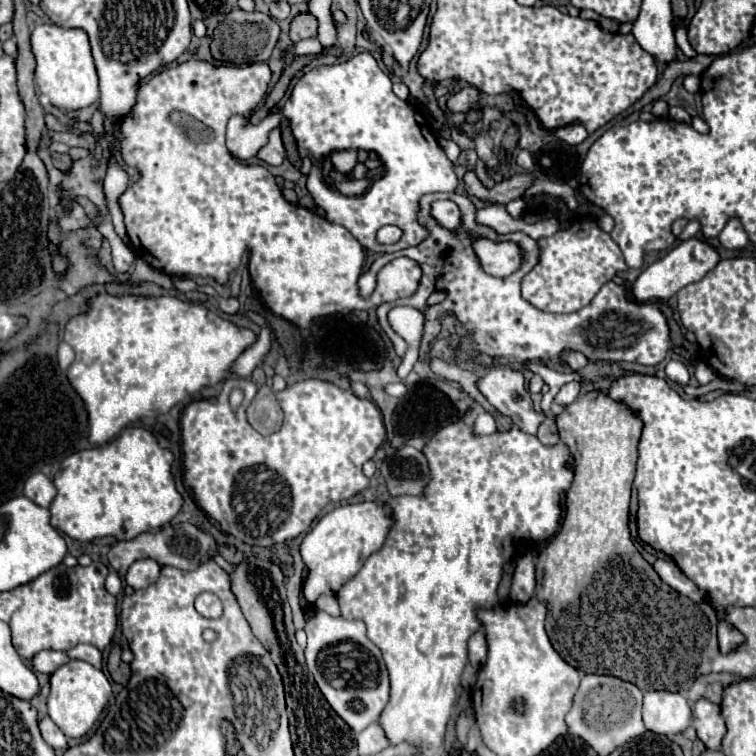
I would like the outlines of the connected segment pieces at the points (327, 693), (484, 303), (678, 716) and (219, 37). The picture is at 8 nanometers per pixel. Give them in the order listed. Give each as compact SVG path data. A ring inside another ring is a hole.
M316 611L316 615L307 620L304 630L307 636L304 649L306 665L330 707L356 733L360 733L370 723L378 721L382 709L388 703L390 685L380 649L366 637L364 623Z
M432 193L424 195L420 201L422 209L422 225L430 231L430 235L424 239L422 249L432 249L432 261L418 261L422 269L420 277L420 287L416 289L414 295L408 299L396 299L392 303L382 303L378 307L378 321L386 335L392 339L396 353L402 357L408 349L406 341L394 333L390 327L386 315L392 307L396 305L410 305L420 311L424 311L426 325L424 325L424 339L422 339L422 355L428 353L428 343L438 335L440 325L438 317L444 311L452 311L464 325L466 329L474 335L476 341L476 353L486 353L490 357L498 357L500 363L512 363L512 361L528 361L528 359L540 359L548 363L556 363L560 353L564 349L578 349L582 351L588 359L598 359L598 361L632 361L632 363L642 363L642 365L656 365L660 363L668 349L670 349L670 329L666 323L666 317L658 309L656 303L636 303L628 299L626 289L622 285L606 283L596 297L590 301L588 307L582 307L580 311L568 313L568 315L554 315L554 313L544 313L530 305L528 301L522 299L520 295L520 279L538 263L538 245L534 239L530 239L526 233L510 233L510 235L498 235L490 227L474 225L474 239L486 237L492 239L494 243L500 241L514 241L522 249L522 265L518 271L514 271L508 277L492 277L488 275L482 267L480 261L476 259L476 253L472 249L472 241L468 233L452 233L446 227L440 227L436 219L432 219L430 209L436 199L450 199L460 207L462 221L474 221L476 209L472 201L464 195L458 193ZM434 291L446 291L448 297L434 307L426 305L426 299Z
M648 691L644 693L644 725L658 735L682 733L692 723L692 709L682 693Z
M234 7L224 17L224 23L218 23L218 27L214 29L214 35L210 39L210 53L218 65L258 63L258 61L266 61L270 57L270 53L276 47L278 37L280 37L280 27L270 15L258 13L258 11L246 13L238 7Z

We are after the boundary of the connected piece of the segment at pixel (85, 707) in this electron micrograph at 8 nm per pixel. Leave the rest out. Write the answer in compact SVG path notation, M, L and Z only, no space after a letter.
M76 659L56 669L50 677L50 685L52 691L48 695L48 717L64 731L66 737L76 737L76 739L84 737L94 727L94 723L98 721L100 713L104 711L112 695L112 687L106 675L100 669L92 667L90 663Z

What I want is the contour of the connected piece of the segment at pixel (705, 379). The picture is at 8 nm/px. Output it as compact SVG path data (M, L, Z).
M698 363L694 377L698 379L700 385L706 385L706 383L710 383L716 377L716 371L712 367L708 367L708 363Z

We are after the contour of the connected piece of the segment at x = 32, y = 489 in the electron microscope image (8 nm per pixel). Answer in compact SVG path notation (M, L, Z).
M34 473L32 477L28 477L28 481L24 485L24 495L30 501L34 501L36 505L48 507L56 495L56 487L44 473Z

